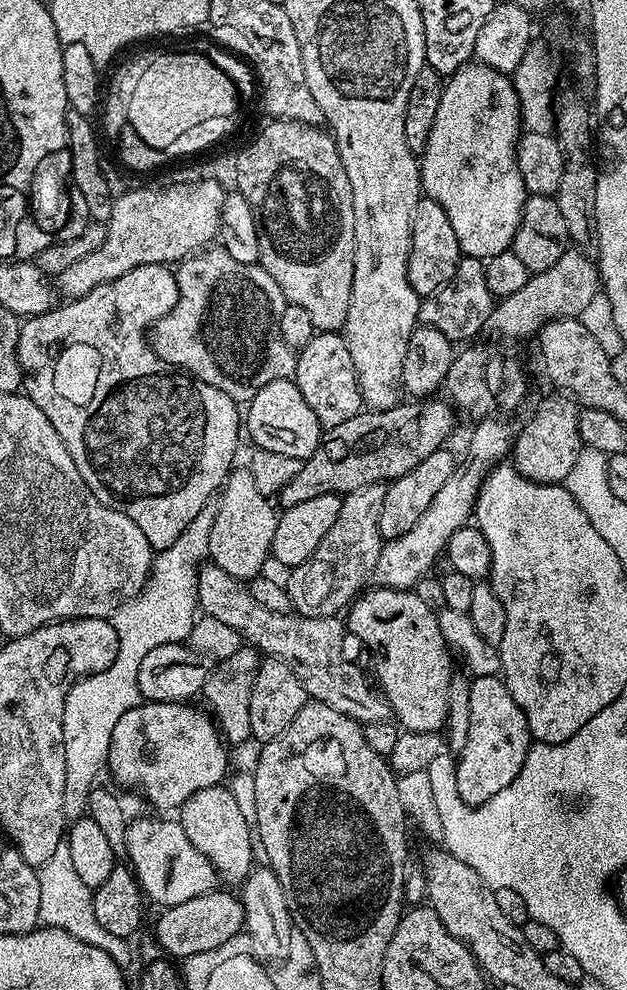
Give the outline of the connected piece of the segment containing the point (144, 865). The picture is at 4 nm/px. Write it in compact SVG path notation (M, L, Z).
M140 816L131 821L126 830L126 858L136 874L140 890L149 901L169 908L178 906L178 902L187 902L189 898L198 898L198 894L213 891L218 884L218 870L186 838L179 819L159 820L156 816Z

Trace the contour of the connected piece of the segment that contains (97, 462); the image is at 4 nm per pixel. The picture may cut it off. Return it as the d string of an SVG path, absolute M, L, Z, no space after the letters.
M151 264L150 266L138 266L138 270L130 270L130 274L122 274L122 278L114 278L114 282L106 282L102 286L94 286L90 294L79 296L76 300L68 300L64 305L53 306L49 312L43 312L37 316L29 316L20 325L18 334L18 362L22 366L24 382L23 391L50 418L50 426L58 430L58 438L70 450L70 458L74 458L74 466L78 466L78 474L90 486L94 498L130 518L142 534L150 542L154 550L169 548L190 526L190 522L198 515L198 510L206 506L223 488L229 472L234 467L232 459L236 456L236 443L242 440L242 412L238 409L237 401L231 400L222 390L214 390L206 382L197 380L195 376L189 376L186 372L170 370L170 365L152 349L149 337L145 335L156 321L162 319L166 314L170 314L172 307L178 302L178 282L176 273L167 264Z

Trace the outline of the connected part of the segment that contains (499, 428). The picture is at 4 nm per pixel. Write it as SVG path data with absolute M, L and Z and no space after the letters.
M485 418L475 425L472 437L468 440L468 461L461 463L451 478L434 494L434 502L418 518L418 522L398 538L387 541L380 549L376 563L374 580L385 588L412 590L416 583L436 564L436 559L445 555L450 538L459 528L465 527L473 519L476 510L476 499L484 480L493 468L511 453L514 443L514 428L504 420Z

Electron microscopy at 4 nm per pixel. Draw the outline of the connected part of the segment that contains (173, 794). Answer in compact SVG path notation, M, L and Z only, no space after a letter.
M179 700L141 702L134 706L134 710L126 710L126 714L118 718L118 726L114 726L107 771L112 771L112 776L118 783L141 790L156 808L178 810L184 805L186 798L190 798L190 794L198 794L198 790L206 790L206 786L225 783L229 745L221 736L215 719L203 707L195 708L194 705L195 703Z

